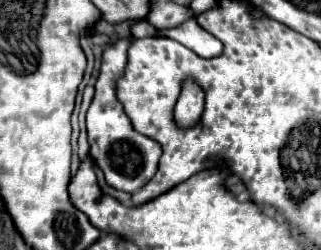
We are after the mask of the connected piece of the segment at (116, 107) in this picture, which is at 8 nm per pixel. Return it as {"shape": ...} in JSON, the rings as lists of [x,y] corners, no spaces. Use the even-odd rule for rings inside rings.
{"shape":[[[119,38],[113,44],[109,44],[103,52],[101,72],[95,82],[95,96],[87,110],[87,134],[89,134],[91,158],[97,166],[101,166],[107,184],[115,190],[133,194],[133,192],[141,190],[157,172],[157,164],[161,158],[161,146],[155,140],[139,134],[131,126],[131,122],[129,122],[127,114],[123,112],[123,106],[115,94],[115,84],[123,76],[123,70],[127,64],[129,44],[131,44],[129,38]]]}

